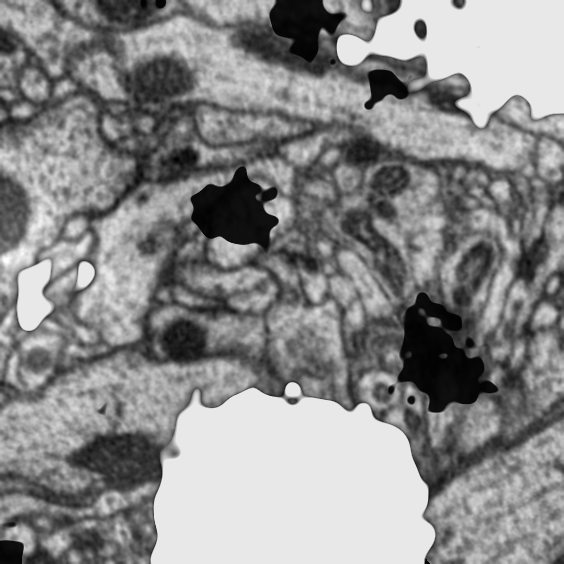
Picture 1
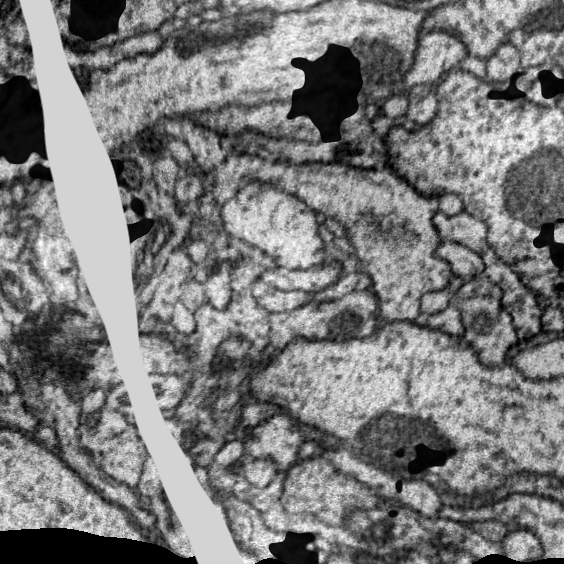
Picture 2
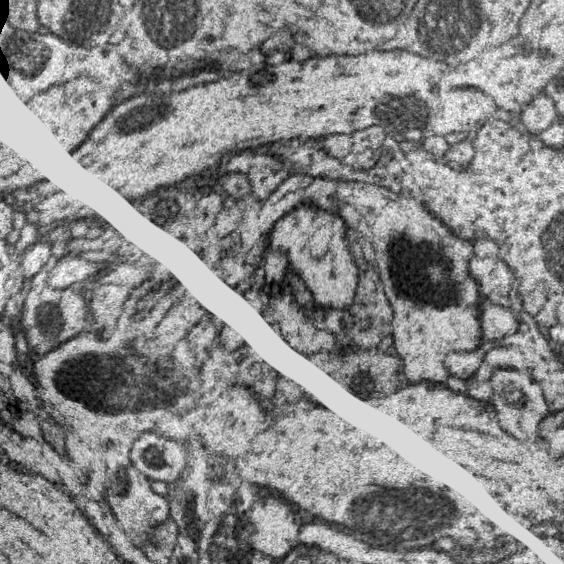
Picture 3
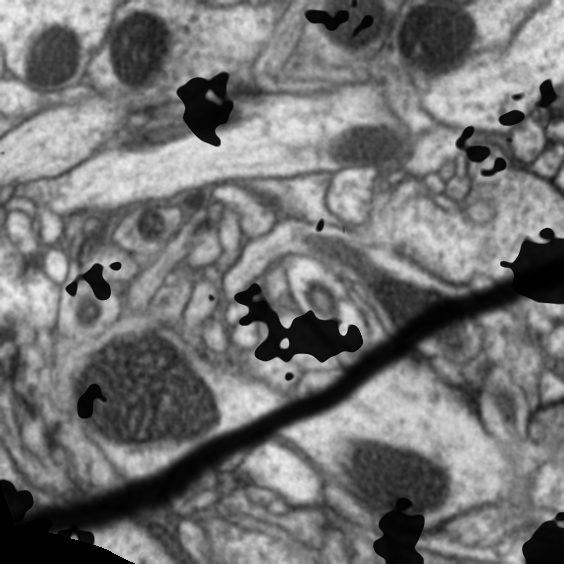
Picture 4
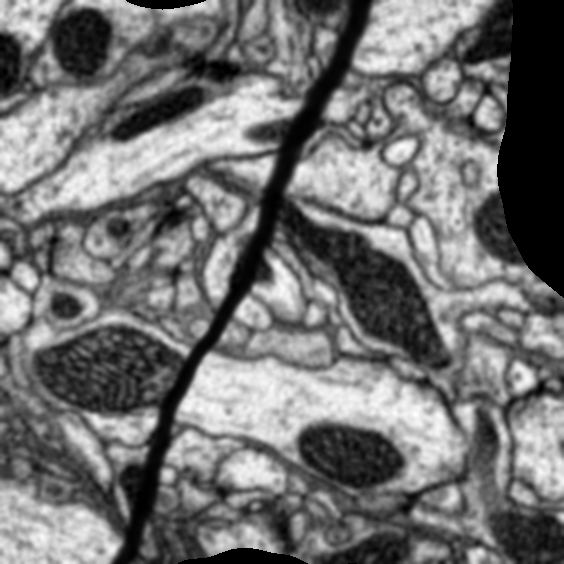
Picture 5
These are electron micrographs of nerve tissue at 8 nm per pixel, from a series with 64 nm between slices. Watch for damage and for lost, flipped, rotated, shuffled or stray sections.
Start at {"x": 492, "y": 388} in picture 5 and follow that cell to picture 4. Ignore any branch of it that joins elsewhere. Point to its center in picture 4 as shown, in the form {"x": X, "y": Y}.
{"x": 524, "y": 364}

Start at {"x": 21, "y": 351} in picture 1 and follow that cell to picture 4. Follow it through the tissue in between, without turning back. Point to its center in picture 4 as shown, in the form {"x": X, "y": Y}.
{"x": 504, "y": 413}

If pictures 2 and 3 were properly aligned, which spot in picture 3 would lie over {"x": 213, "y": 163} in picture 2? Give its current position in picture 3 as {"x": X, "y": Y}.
{"x": 267, "y": 188}

